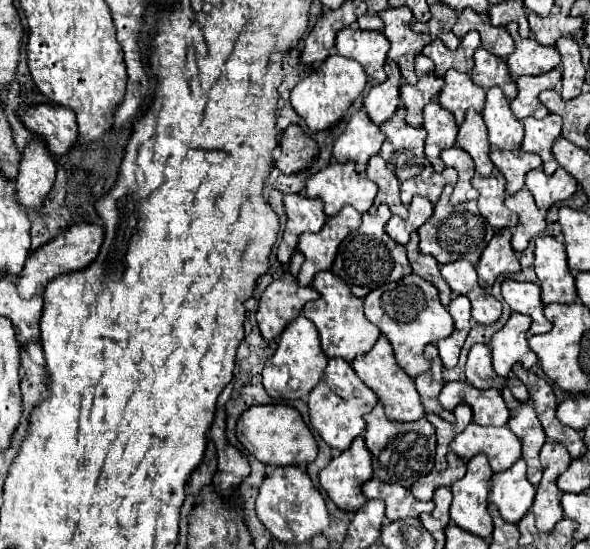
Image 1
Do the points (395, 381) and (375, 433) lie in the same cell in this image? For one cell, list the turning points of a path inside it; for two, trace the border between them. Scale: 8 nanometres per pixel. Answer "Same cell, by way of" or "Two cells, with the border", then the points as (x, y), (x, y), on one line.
Two cells, with the border (378, 402), (381, 402), (383, 404), (385, 415), (390, 420), (393, 421), (413, 422), (417, 421), (417, 419), (421, 419), (421, 417), (426, 416)

